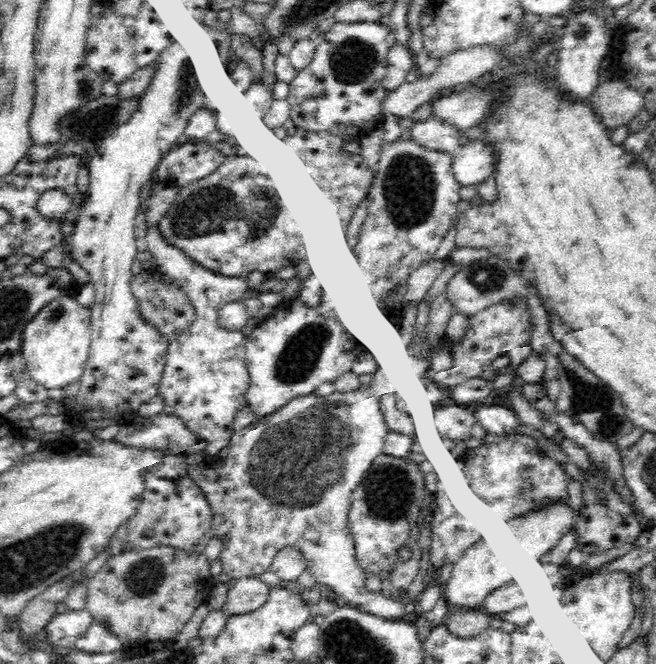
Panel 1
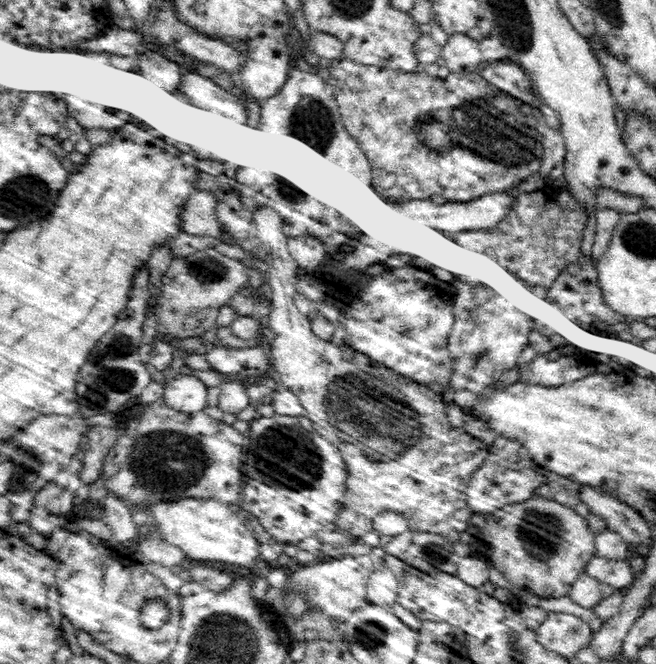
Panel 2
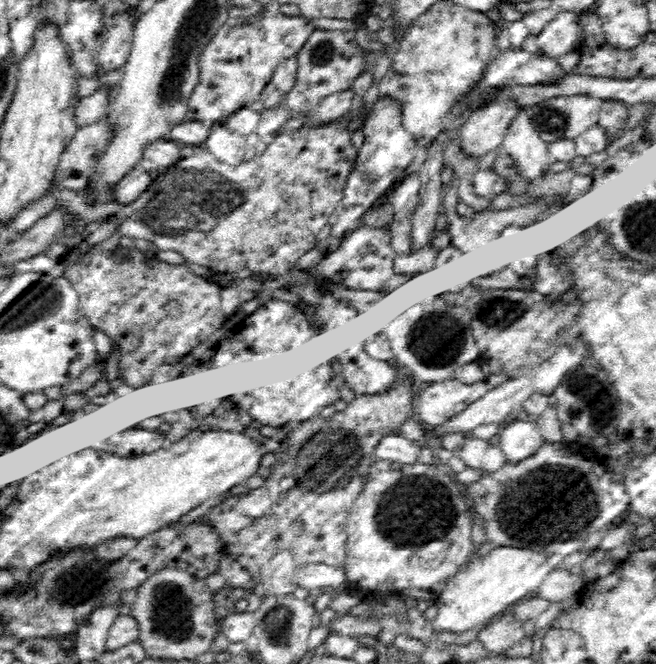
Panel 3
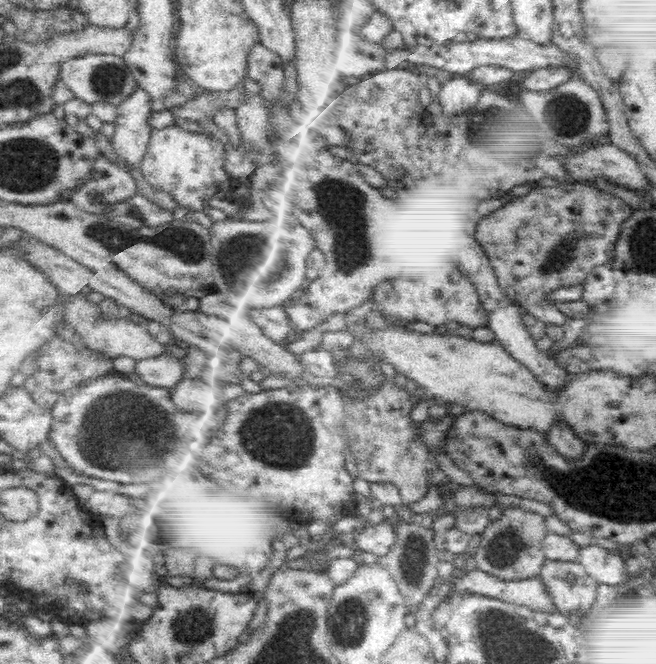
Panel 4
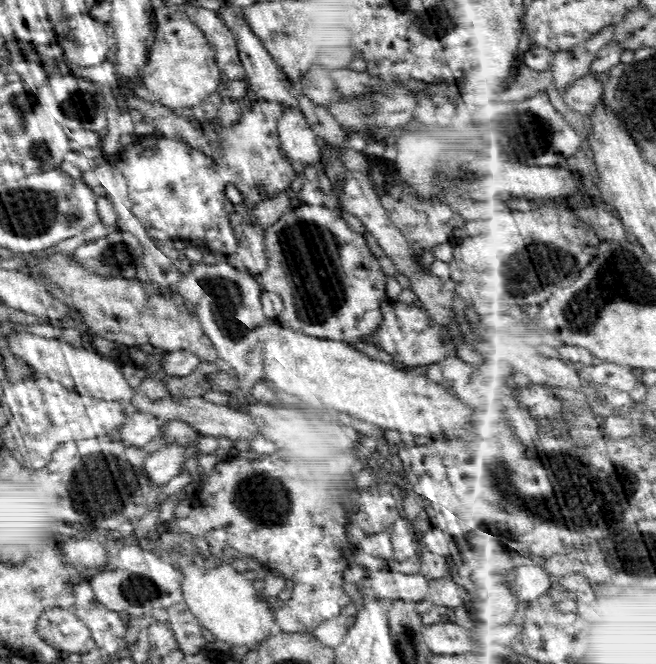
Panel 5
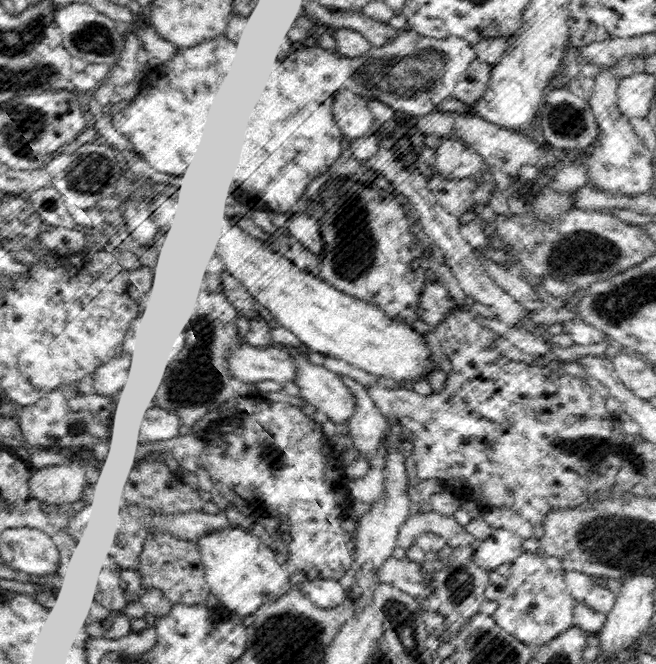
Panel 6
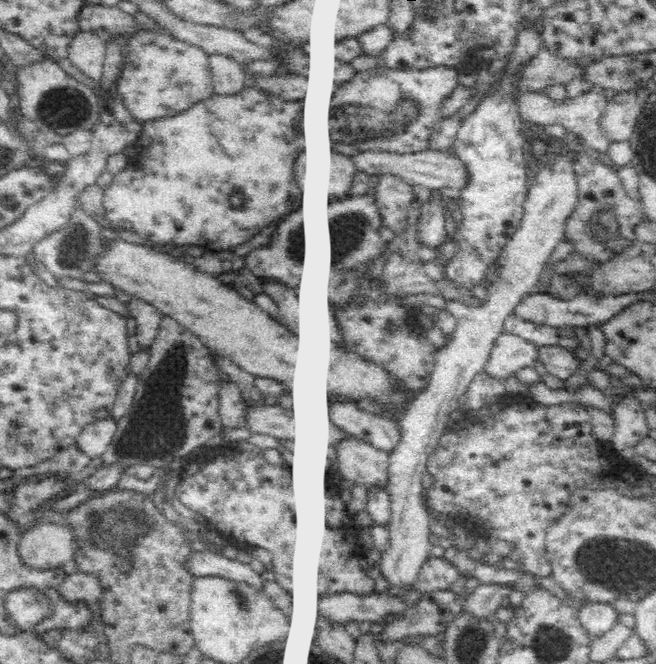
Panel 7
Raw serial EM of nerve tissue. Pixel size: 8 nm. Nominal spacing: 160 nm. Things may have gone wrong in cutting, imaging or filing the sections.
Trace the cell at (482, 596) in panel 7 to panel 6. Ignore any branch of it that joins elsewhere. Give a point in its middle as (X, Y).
(501, 547)

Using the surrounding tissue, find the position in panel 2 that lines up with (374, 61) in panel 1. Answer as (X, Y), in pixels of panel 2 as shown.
(329, 2)

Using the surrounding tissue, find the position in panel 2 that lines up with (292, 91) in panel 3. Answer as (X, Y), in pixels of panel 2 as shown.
(389, 24)

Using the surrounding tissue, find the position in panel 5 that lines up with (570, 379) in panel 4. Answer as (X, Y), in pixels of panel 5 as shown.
(534, 399)

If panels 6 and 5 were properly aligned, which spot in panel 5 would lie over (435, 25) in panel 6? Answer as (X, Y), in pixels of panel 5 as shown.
(388, 63)

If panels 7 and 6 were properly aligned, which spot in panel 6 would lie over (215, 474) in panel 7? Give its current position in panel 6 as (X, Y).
(248, 440)

